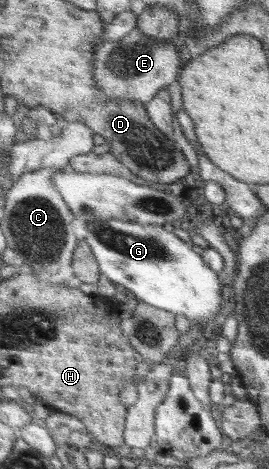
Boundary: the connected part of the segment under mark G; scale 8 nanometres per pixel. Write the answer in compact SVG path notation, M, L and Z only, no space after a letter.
M118 219L86 224L88 233L84 239L93 251L100 272L124 287L129 296L174 315L183 314L190 321L206 323L219 314L223 296L217 272L173 231L165 232L159 225Z

